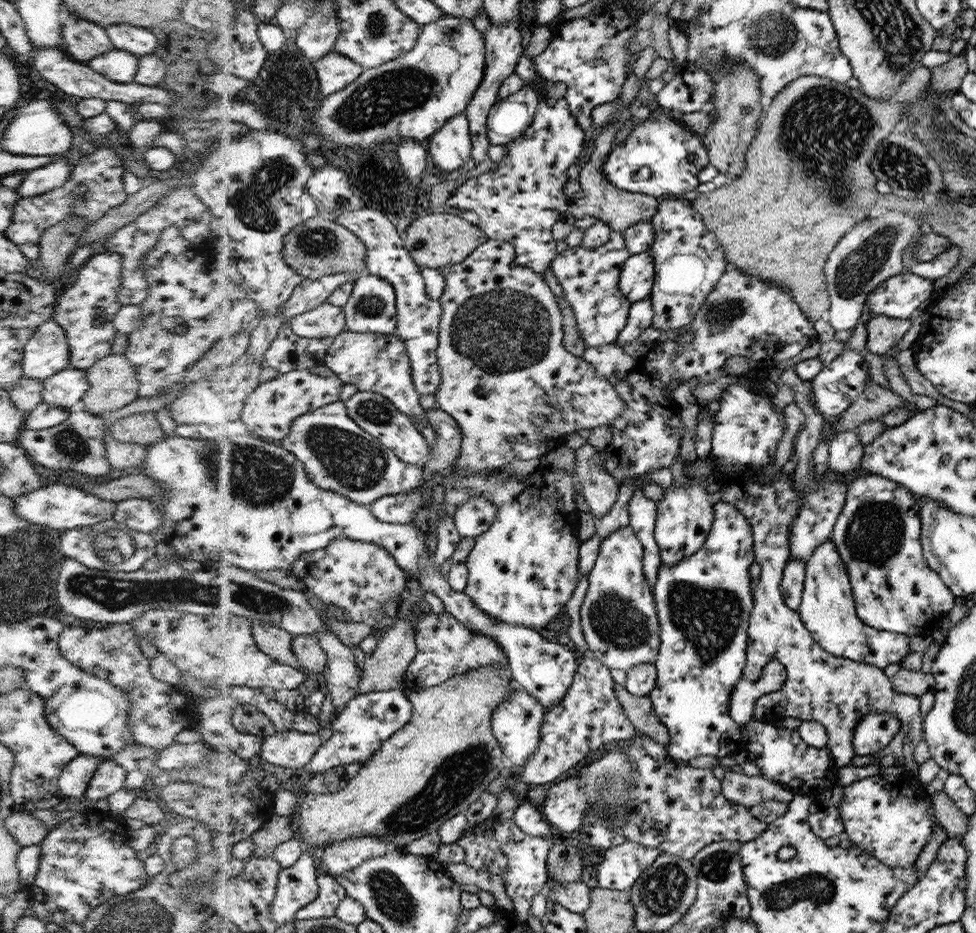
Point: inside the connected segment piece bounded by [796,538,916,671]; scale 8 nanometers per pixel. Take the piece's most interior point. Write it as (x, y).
(828, 611)

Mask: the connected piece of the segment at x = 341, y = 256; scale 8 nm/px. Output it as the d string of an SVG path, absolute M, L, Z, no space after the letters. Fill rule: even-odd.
M318 215L294 228L286 235L283 253L292 268L312 280L344 272L359 272L362 276L371 274L367 244L352 229L328 216Z

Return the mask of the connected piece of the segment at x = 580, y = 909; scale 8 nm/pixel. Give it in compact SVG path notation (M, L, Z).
M548 880L546 884L546 890L553 894L553 900L576 914L582 914L590 906L591 889L581 880L567 884L561 884L557 880Z

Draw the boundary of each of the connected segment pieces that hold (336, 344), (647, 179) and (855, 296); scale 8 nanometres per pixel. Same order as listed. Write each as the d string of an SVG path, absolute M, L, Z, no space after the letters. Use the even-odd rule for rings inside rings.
M346 330L330 341L325 365L330 367L346 384L353 384L362 392L377 392L387 396L402 412L414 420L429 420L428 410L420 404L421 392L417 390L415 370L407 341L398 332L354 332Z
M665 109L662 113L658 111L658 113L650 114L650 117L644 120L638 120L624 143L618 145L606 157L603 173L610 184L626 192L646 194L659 199L683 197L684 195L693 196L695 189L701 183L698 177L699 172L710 164L710 158L707 155L703 136L689 130L676 119L676 116L672 115L671 110ZM688 156L695 156L695 161L688 161Z
M894 210L858 222L840 239L826 262L826 280L831 294L831 308L826 318L832 328L837 331L856 326L871 292L891 276L904 272L903 254L906 248L920 240L921 232L922 227L917 226L914 215Z

